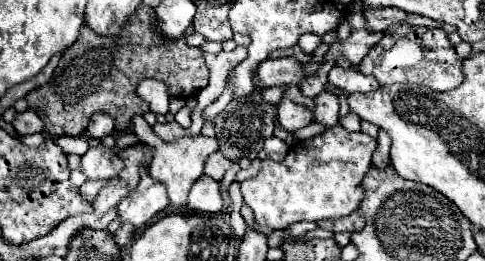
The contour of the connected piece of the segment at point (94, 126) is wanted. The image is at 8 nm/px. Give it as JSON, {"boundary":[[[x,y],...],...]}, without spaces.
{"boundary":[[[96,113],[96,115],[92,115],[92,119],[90,119],[90,125],[88,125],[88,133],[90,133],[90,137],[94,137],[94,139],[100,139],[100,137],[104,137],[104,135],[112,135],[116,129],[114,129],[114,119],[112,119],[112,115],[102,115],[102,113]]]}

